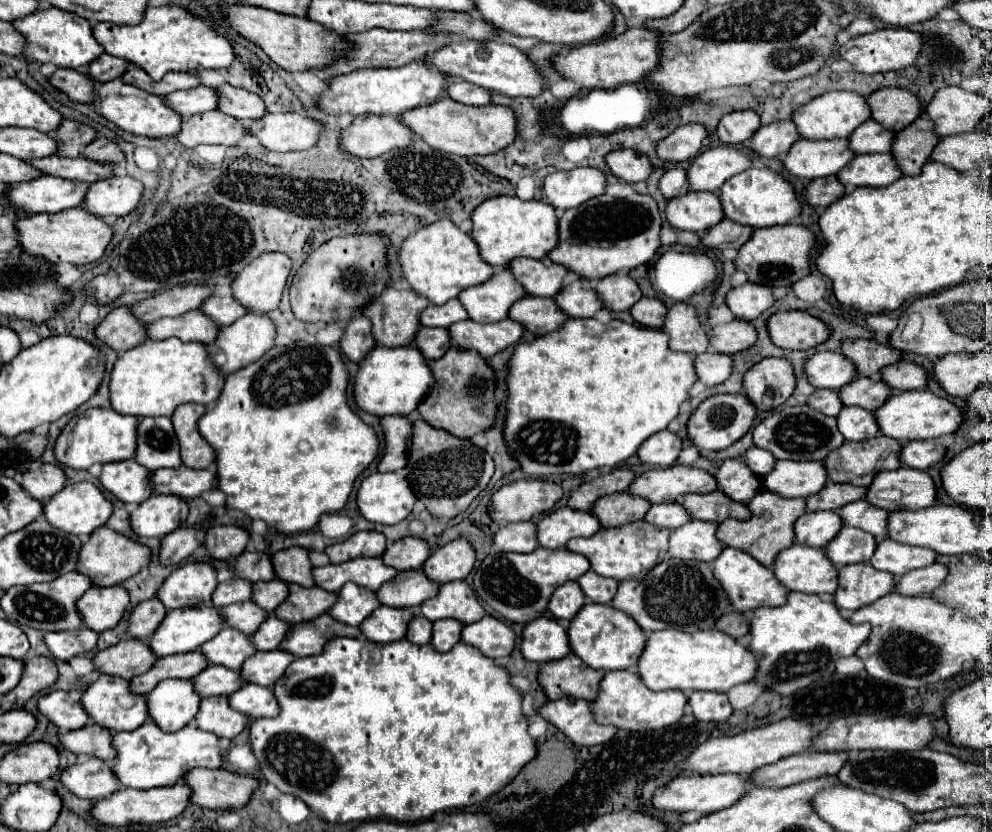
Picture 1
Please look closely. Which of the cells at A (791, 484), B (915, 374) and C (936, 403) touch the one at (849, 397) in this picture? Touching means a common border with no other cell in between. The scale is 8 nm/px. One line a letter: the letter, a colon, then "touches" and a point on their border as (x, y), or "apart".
A: apart
B: touches (888, 383)
C: touches (885, 402)

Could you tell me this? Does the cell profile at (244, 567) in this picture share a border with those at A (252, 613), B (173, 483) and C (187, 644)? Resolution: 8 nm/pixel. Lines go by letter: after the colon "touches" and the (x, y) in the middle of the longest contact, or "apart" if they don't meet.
A: apart
B: apart
C: apart

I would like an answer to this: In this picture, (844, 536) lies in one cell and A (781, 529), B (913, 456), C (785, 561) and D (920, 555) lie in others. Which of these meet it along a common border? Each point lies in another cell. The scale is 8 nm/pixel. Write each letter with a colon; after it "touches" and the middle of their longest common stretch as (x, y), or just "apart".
A: apart
B: apart
C: touches (830, 559)
D: touches (874, 551)

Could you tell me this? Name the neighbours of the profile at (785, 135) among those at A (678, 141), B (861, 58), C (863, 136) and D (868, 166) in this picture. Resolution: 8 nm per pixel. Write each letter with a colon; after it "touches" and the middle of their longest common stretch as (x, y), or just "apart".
A: apart
B: apart
C: apart
D: apart

